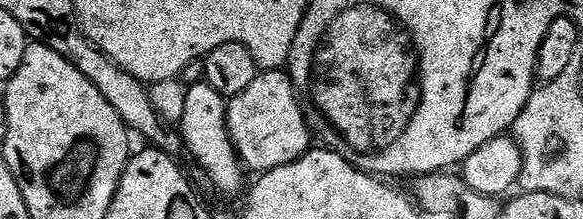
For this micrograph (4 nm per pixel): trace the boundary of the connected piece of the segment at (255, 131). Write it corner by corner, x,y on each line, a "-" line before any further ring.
271,69
258,72
256,79
228,102
229,134
242,162
250,170
274,169
309,152
309,125
300,100
288,72

